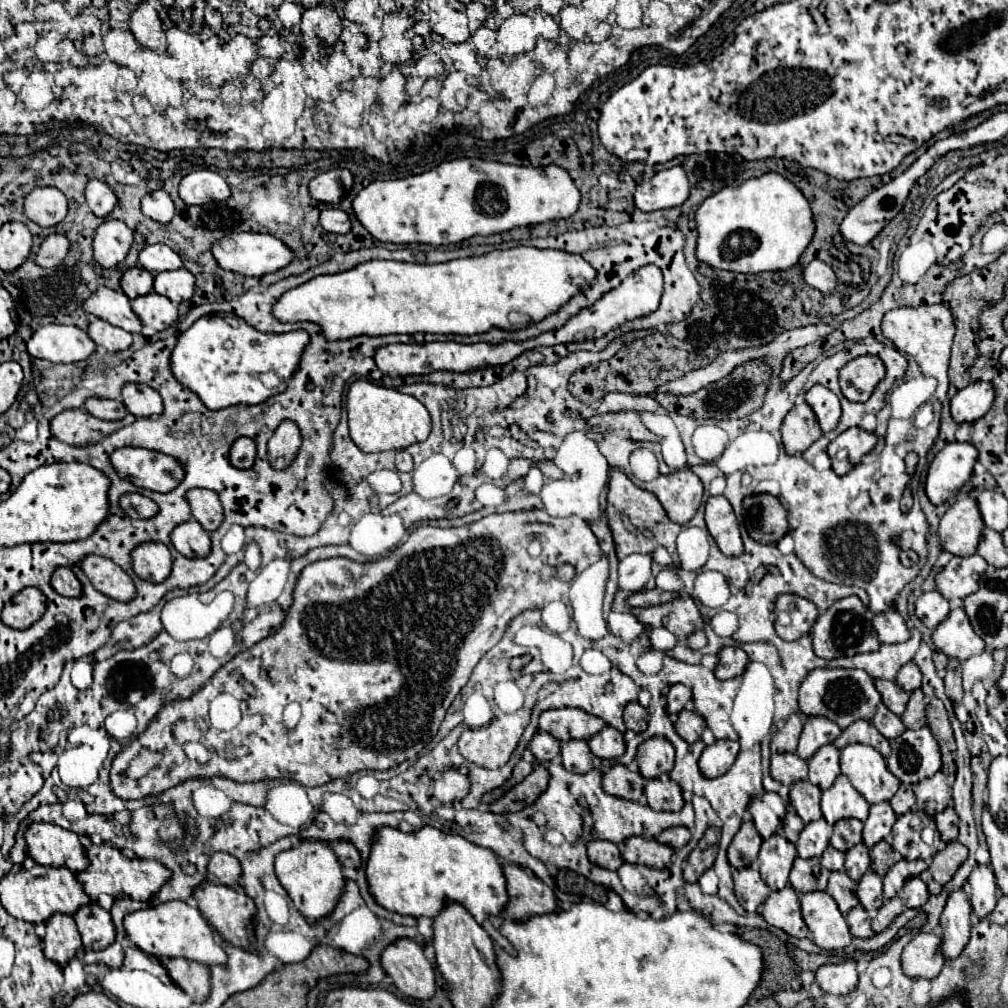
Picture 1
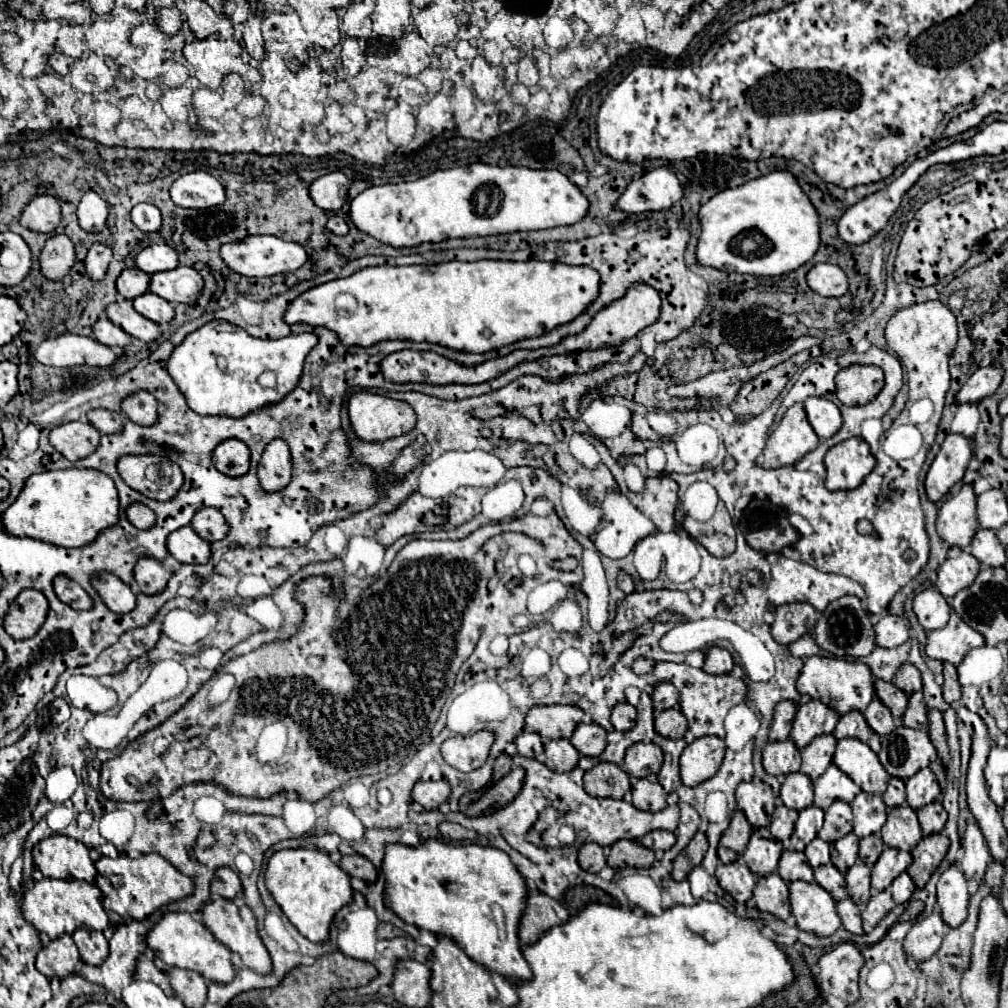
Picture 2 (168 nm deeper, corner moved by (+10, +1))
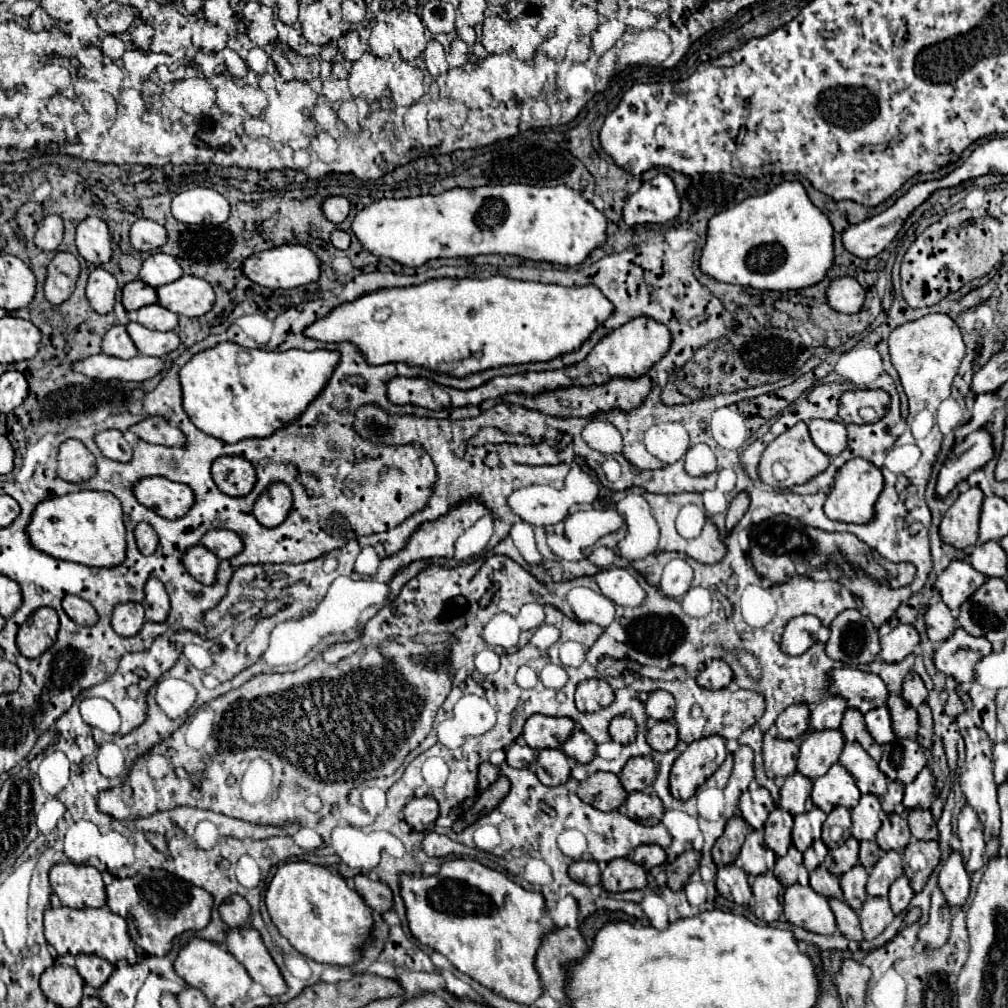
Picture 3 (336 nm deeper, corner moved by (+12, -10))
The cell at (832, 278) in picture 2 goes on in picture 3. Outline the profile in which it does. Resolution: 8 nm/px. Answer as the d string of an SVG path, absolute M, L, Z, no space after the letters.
M852 277L830 279L826 287L828 305L838 313L856 313L864 303L864 289Z

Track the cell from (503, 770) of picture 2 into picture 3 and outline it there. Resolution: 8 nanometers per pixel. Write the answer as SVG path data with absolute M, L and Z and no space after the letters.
M482 763L478 767L478 787L480 787L480 791L488 789L488 785L492 785L492 781L496 781L496 777L500 777L500 769L494 767L492 763Z

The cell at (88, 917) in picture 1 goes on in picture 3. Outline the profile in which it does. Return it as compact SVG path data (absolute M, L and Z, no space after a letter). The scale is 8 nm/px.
M76 955L76 969L78 969L80 977L94 989L102 987L106 983L106 979L110 977L110 973L114 971L112 963L104 961L102 957L96 957L96 955Z

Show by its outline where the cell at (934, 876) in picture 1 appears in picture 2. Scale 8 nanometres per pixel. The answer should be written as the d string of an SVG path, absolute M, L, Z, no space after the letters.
M938 832L938 834L930 834L930 836L924 836L914 848L912 848L912 864L910 868L906 870L910 874L910 878L914 880L914 884L918 888L922 888L932 872L938 868L938 864L942 862L946 850L948 850L950 842L948 842L948 836Z

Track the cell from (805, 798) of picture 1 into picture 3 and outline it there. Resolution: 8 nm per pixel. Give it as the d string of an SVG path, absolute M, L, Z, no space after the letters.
M794 773L786 777L782 789L780 789L780 807L792 815L800 815L806 811L806 803L810 799L812 791L812 779Z

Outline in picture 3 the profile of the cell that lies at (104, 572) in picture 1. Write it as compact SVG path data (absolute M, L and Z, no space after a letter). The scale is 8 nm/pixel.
M120 603L112 609L112 627L122 637L136 635L144 621L144 607L140 603Z

